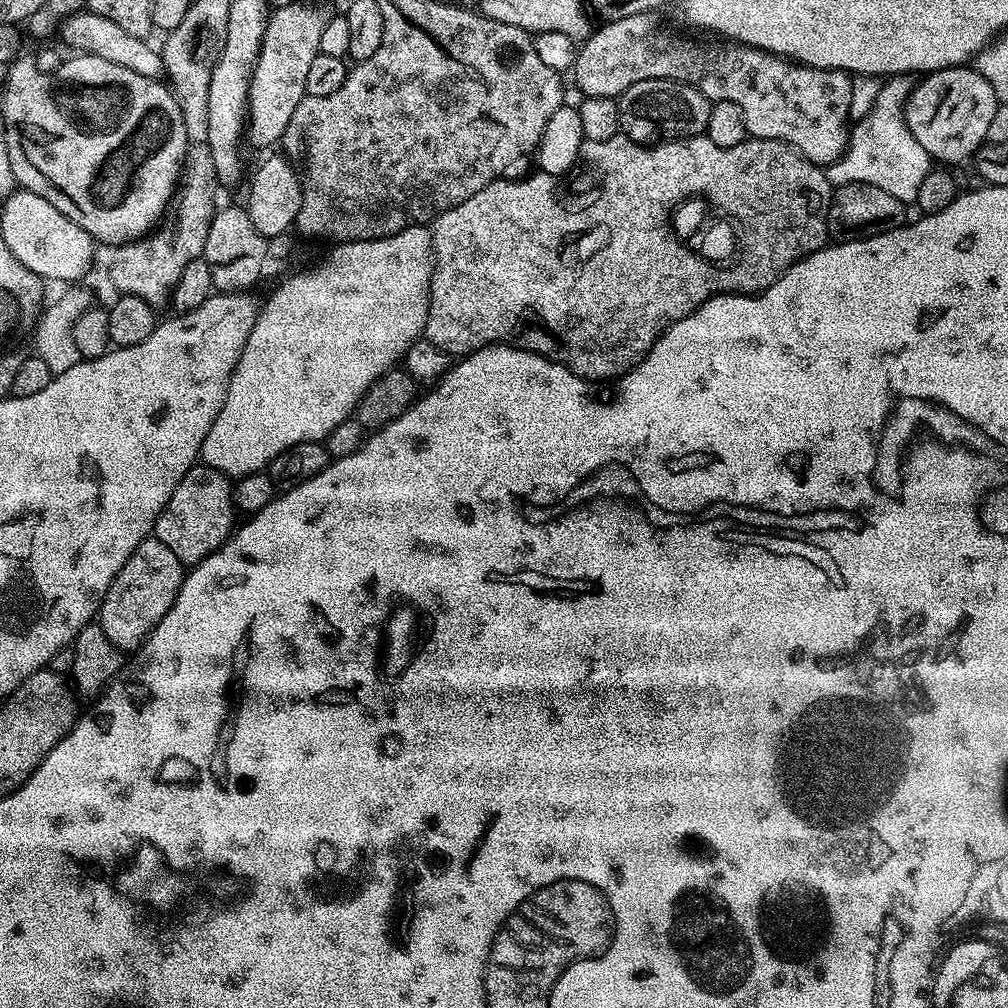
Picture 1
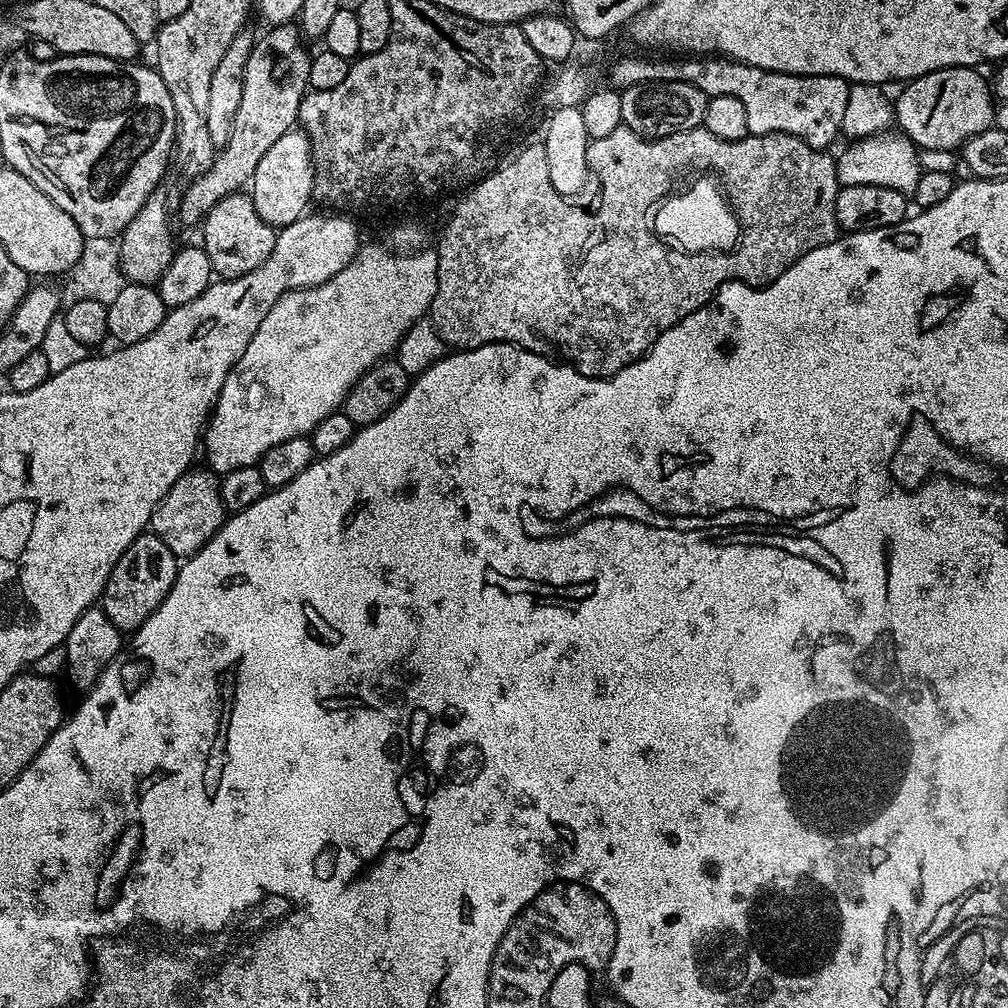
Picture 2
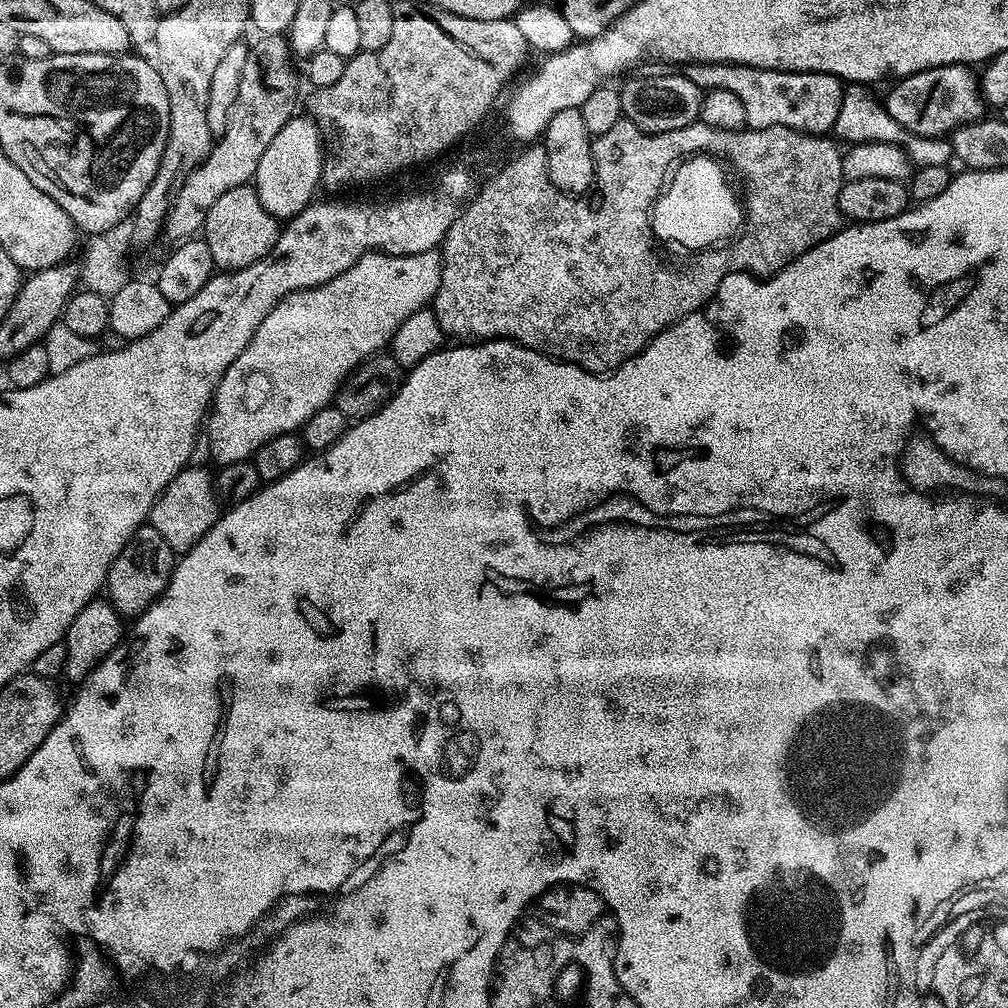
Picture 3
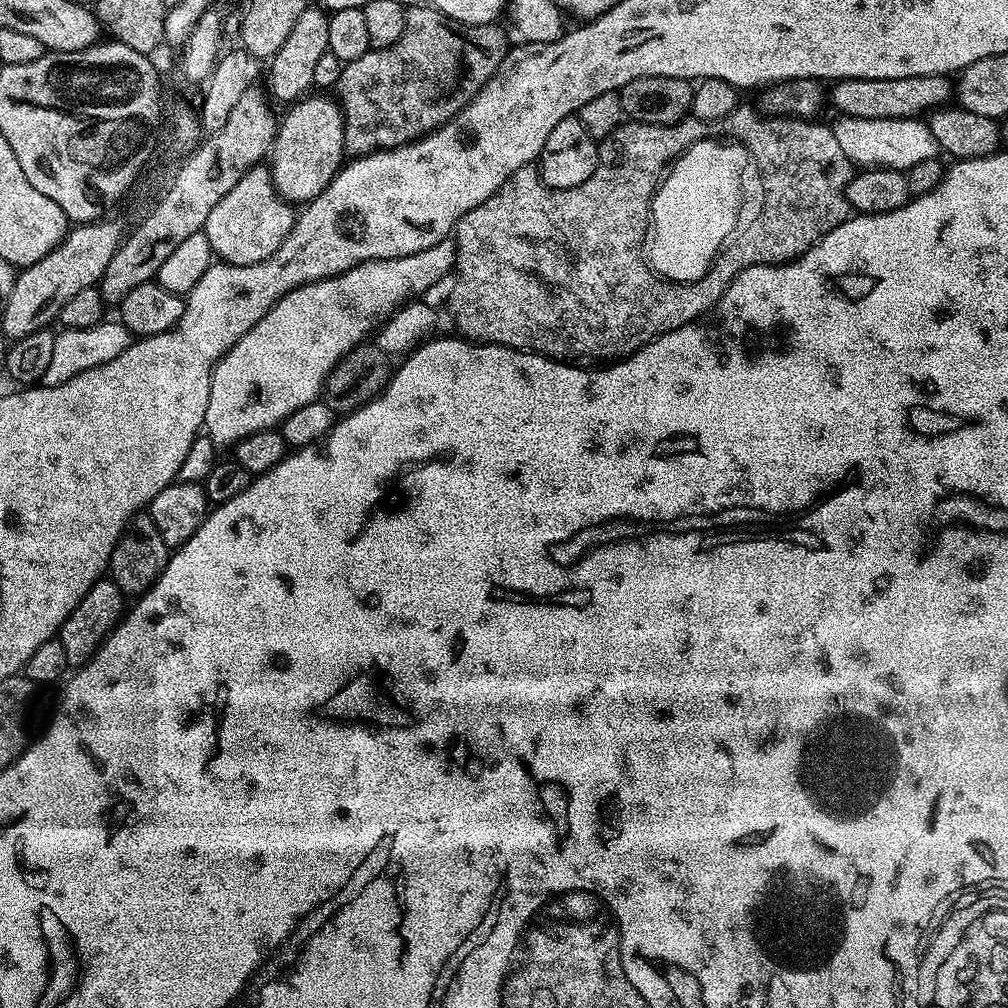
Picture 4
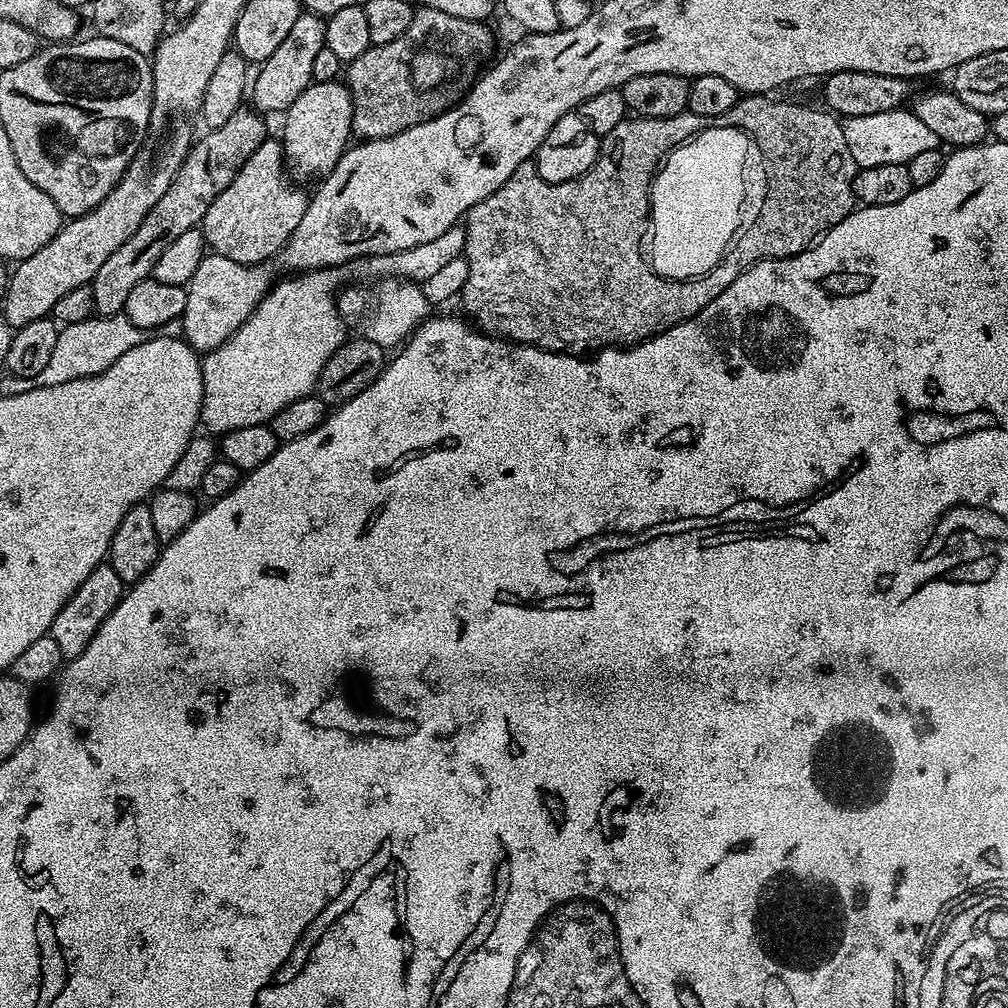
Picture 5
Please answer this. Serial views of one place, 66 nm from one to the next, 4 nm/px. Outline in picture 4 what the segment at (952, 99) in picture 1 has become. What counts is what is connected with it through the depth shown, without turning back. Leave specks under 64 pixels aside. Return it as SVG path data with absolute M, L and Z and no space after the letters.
M911 76L910 78L886 78L885 80L837 81L830 90L830 100L845 116L858 118L902 118L915 120L945 107L953 99L954 84L948 76Z

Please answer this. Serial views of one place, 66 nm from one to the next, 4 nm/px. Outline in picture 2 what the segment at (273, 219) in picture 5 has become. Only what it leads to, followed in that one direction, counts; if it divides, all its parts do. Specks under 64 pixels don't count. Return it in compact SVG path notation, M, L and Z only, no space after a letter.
M243 191L231 192L212 207L202 221L204 240L202 246L210 258L210 266L217 277L233 280L258 270L276 245L277 229L273 228L254 208L251 195Z

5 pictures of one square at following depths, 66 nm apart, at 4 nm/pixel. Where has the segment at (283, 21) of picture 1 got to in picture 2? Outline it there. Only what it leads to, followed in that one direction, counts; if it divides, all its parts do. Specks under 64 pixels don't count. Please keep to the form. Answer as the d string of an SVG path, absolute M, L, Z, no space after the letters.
M272 26L267 31L268 36L262 37L261 40L257 39L250 50L250 58L246 62L242 82L242 102L238 102L238 114L234 114L234 126L230 130L228 140L219 149L210 170L206 170L206 174L197 176L187 191L181 195L178 205L179 223L181 220L184 224L199 225L208 211L222 198L226 198L231 192L241 191L251 181L254 170L258 170L258 162L262 162L266 150L270 150L270 146L274 146L274 142L278 142L282 134L293 131L297 123L300 103L304 93L309 91L310 52L304 49L305 41L295 27Z

